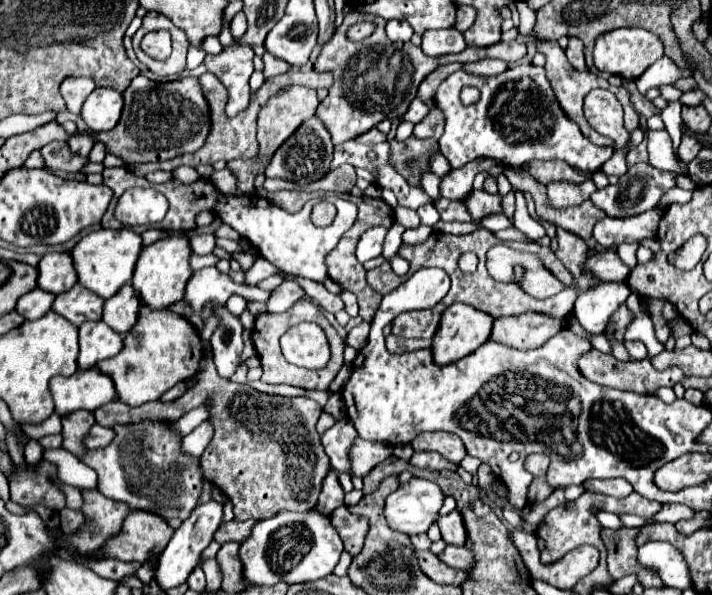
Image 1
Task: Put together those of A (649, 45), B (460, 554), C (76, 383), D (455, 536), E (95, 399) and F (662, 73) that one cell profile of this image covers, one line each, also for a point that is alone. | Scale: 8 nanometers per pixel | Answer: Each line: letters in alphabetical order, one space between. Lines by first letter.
A
B
C E
D
F

